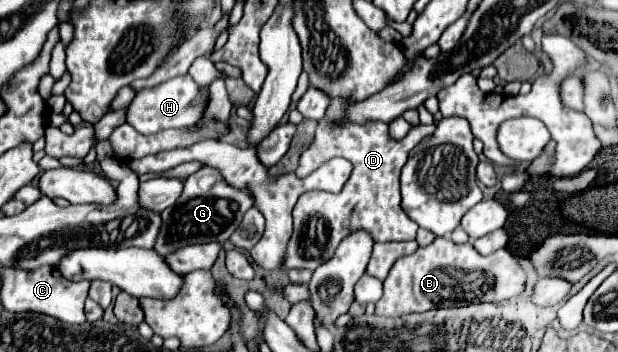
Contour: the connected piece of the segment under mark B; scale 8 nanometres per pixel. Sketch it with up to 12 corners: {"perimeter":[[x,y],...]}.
{"perimeter":[[435,238],[393,264],[375,314],[521,294],[505,248]]}

